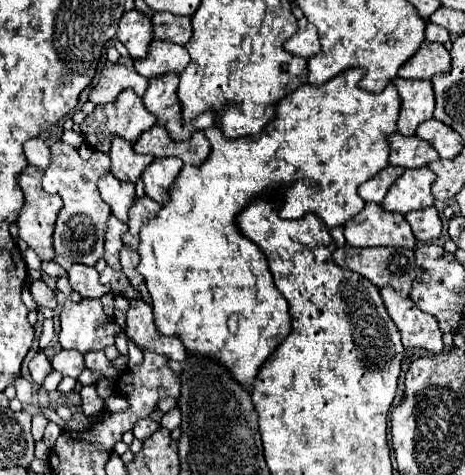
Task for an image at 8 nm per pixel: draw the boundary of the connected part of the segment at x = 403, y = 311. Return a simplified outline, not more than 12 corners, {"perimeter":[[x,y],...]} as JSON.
{"perimeter":[[391,287],[381,297],[405,347],[441,353],[443,333],[433,315]]}

